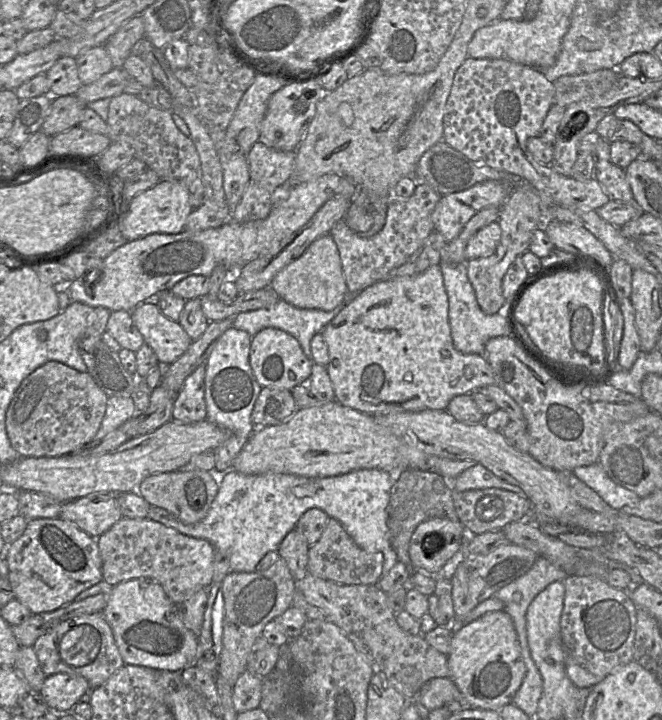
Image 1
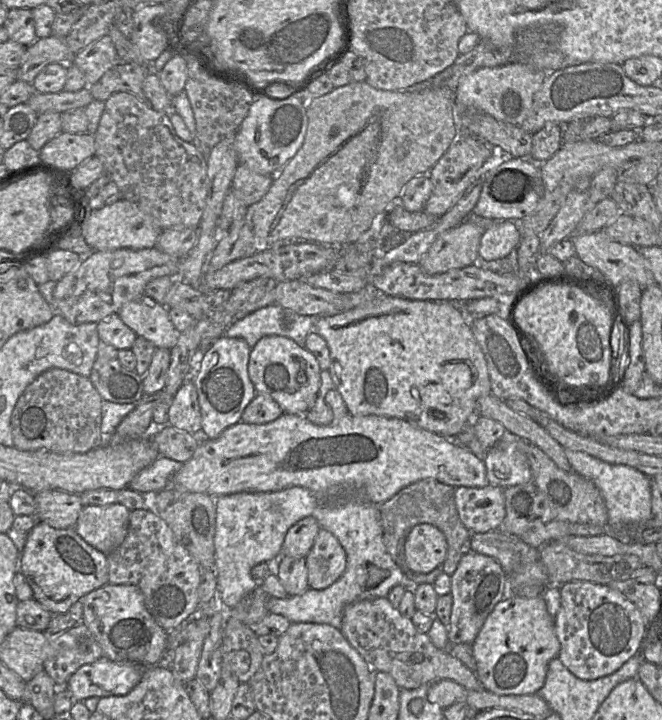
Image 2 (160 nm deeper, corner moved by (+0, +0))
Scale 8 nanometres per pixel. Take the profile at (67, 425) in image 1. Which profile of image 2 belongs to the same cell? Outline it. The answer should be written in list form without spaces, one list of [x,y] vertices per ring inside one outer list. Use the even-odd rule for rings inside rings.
[[[52,368],[41,373],[18,398],[11,415],[16,448],[85,453],[105,443],[101,432],[103,399],[88,377]]]

